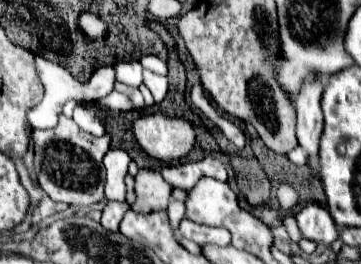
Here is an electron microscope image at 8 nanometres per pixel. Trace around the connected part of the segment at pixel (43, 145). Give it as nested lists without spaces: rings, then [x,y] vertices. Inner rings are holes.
[[[64,117],[54,129],[34,131],[34,173],[38,185],[56,203],[92,205],[104,199],[106,171],[102,169],[102,155],[110,149],[110,135],[96,139],[82,131],[72,119]]]

